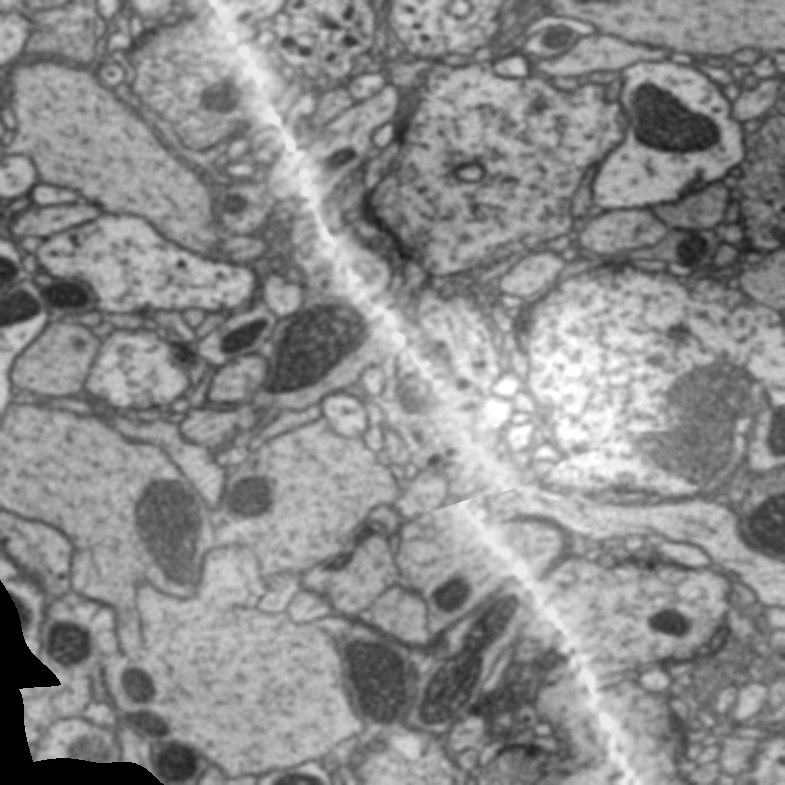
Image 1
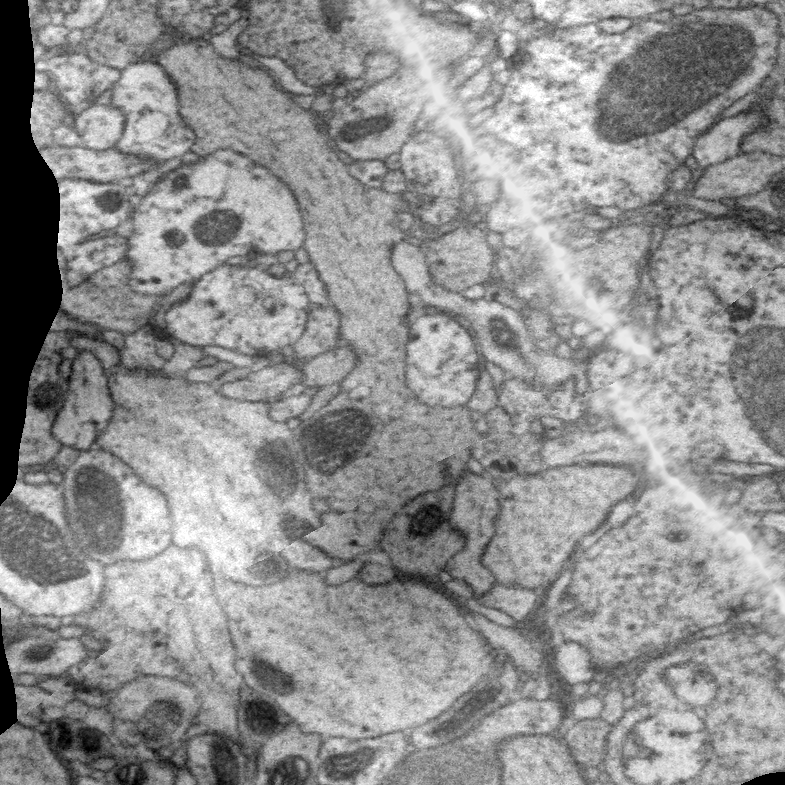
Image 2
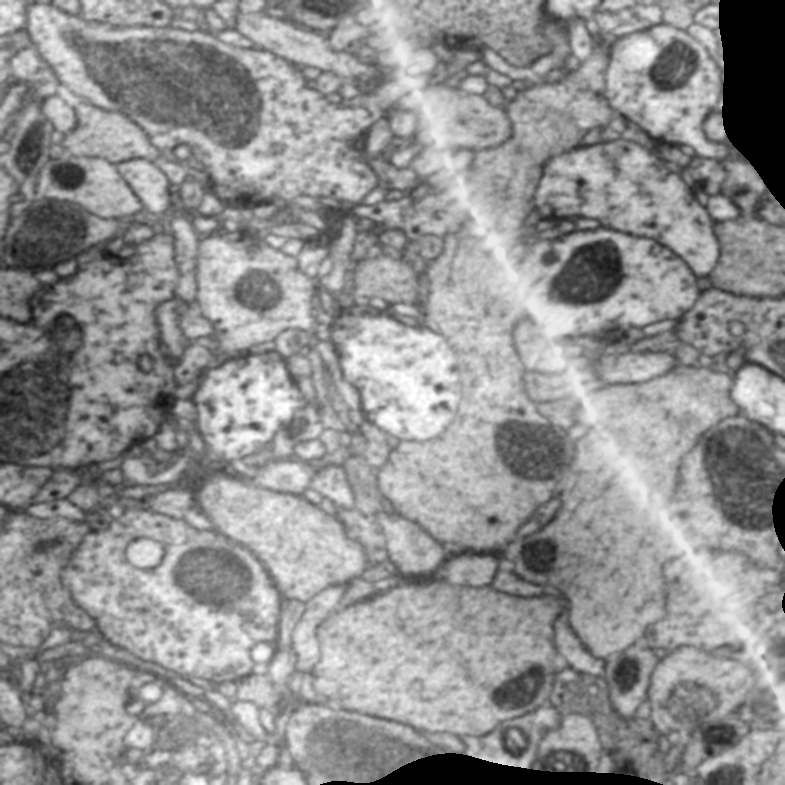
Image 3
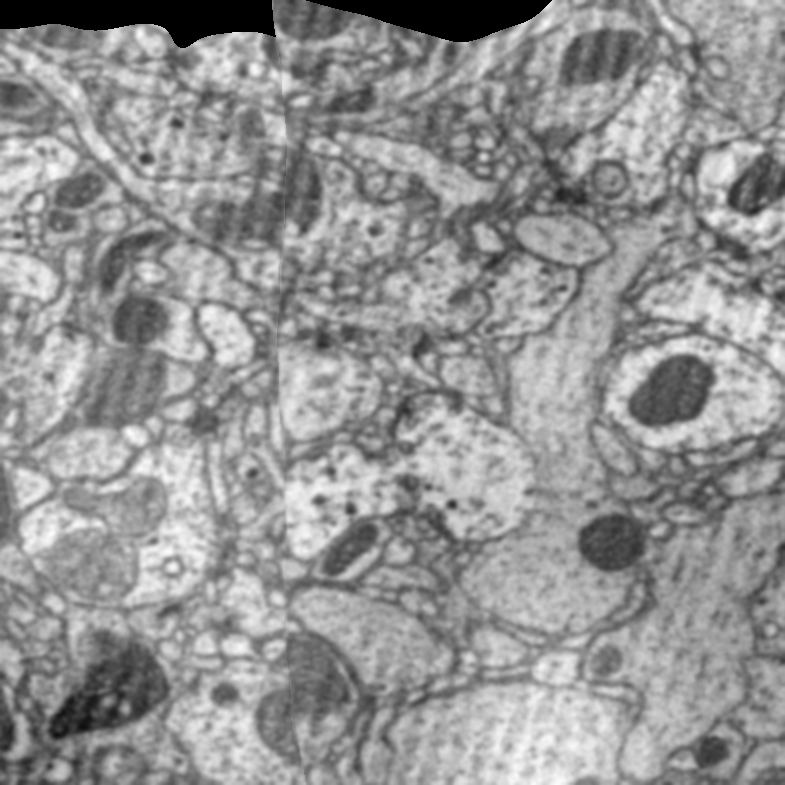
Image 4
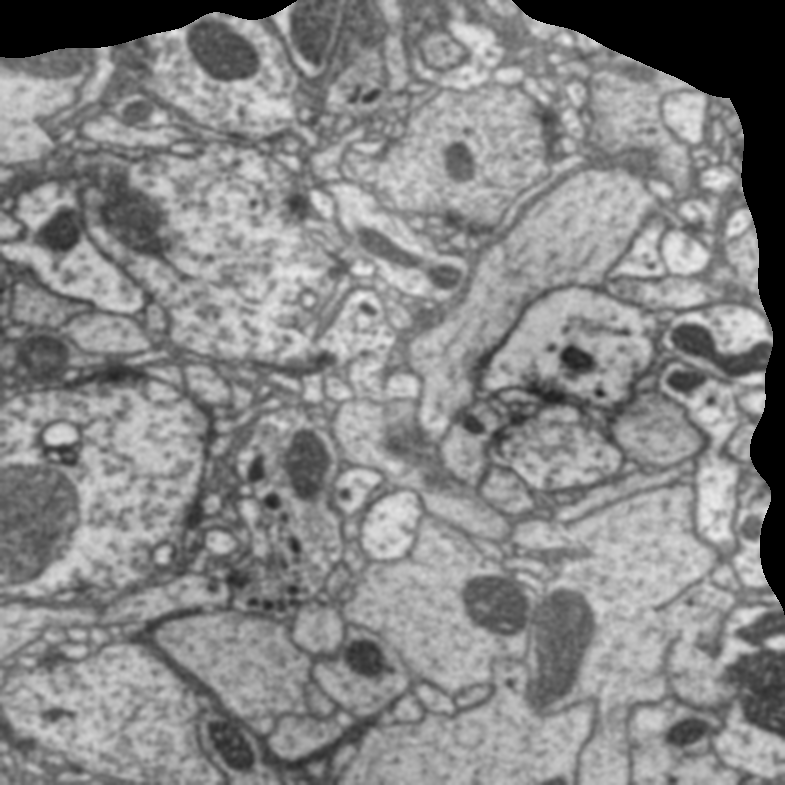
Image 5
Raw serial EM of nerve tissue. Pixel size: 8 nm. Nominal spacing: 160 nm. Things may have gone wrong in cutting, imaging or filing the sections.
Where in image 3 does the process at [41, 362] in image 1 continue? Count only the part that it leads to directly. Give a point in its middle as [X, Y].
[757, 259]

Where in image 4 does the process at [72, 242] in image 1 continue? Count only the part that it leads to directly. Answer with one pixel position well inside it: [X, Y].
[728, 307]

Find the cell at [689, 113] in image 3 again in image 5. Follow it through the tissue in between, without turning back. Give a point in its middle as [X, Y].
[643, 261]

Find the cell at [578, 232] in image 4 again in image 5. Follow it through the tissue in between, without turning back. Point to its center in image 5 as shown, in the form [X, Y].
[408, 261]

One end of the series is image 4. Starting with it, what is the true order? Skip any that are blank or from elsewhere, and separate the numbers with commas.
4, 3, 2, 5, 1

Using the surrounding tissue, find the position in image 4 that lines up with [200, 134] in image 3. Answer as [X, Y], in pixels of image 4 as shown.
[273, 277]

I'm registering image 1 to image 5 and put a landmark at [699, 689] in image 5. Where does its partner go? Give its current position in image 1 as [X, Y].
[41, 595]

